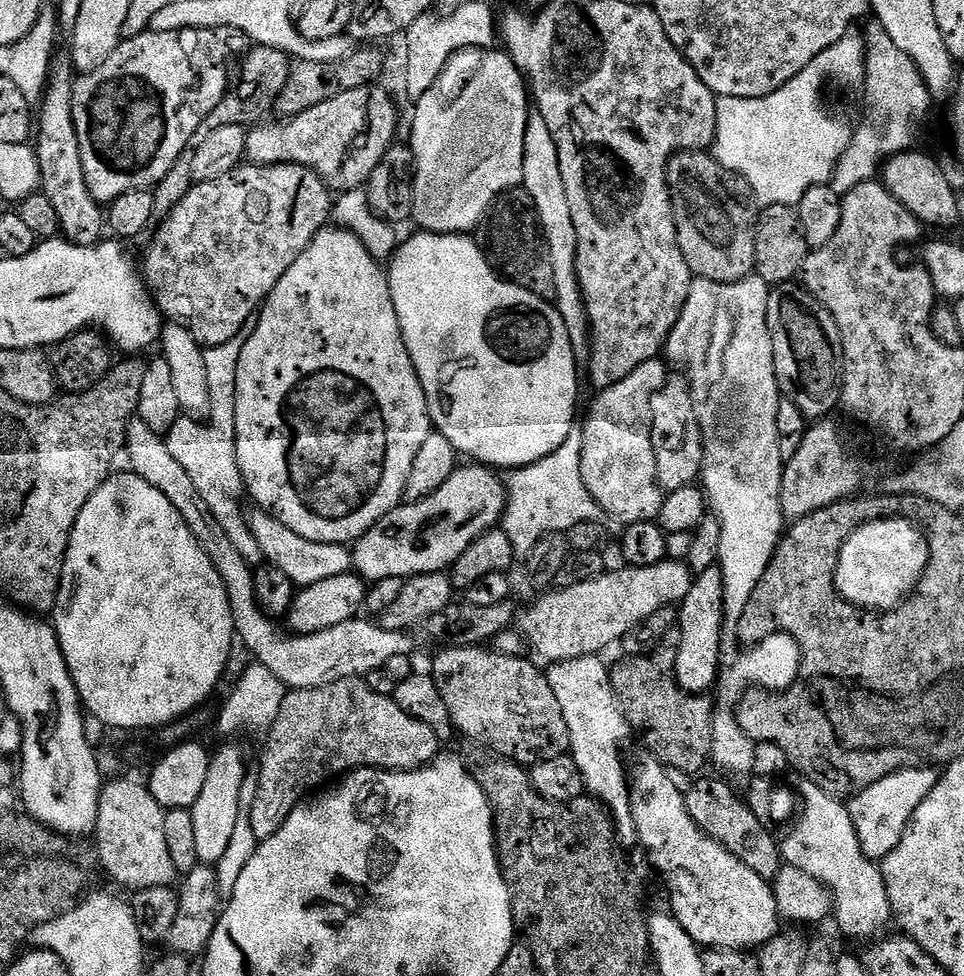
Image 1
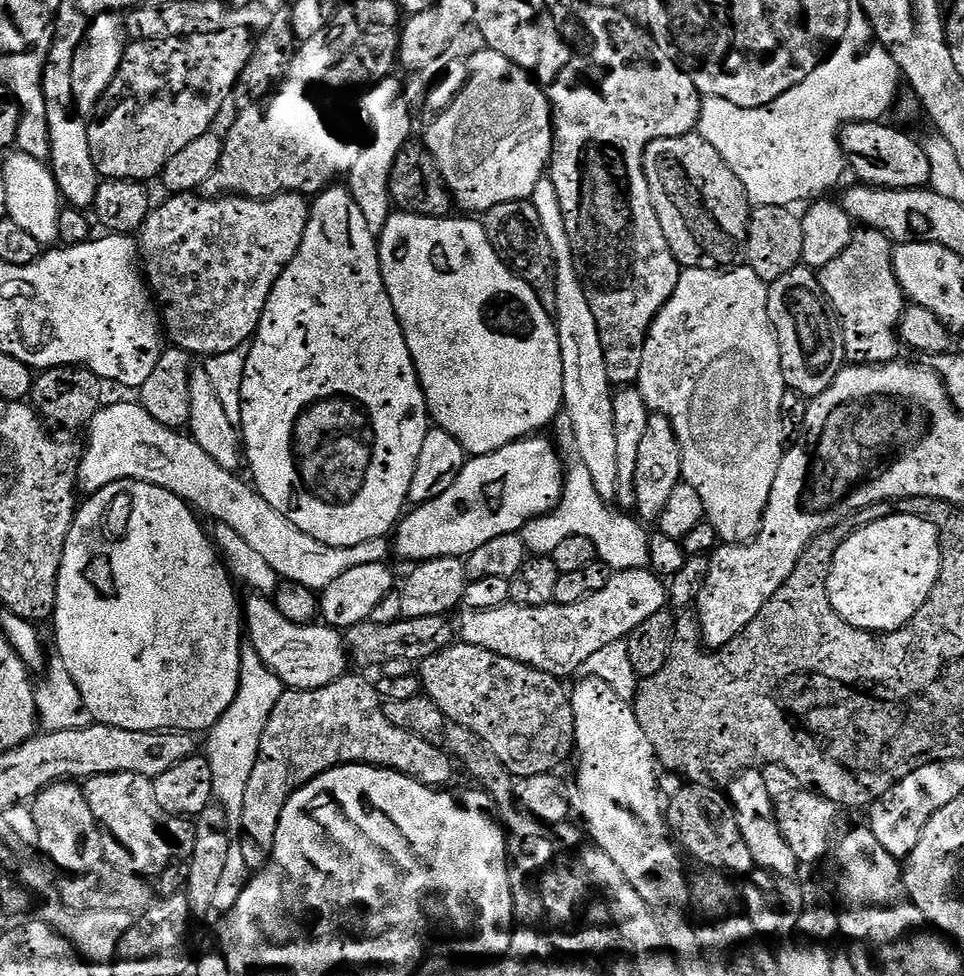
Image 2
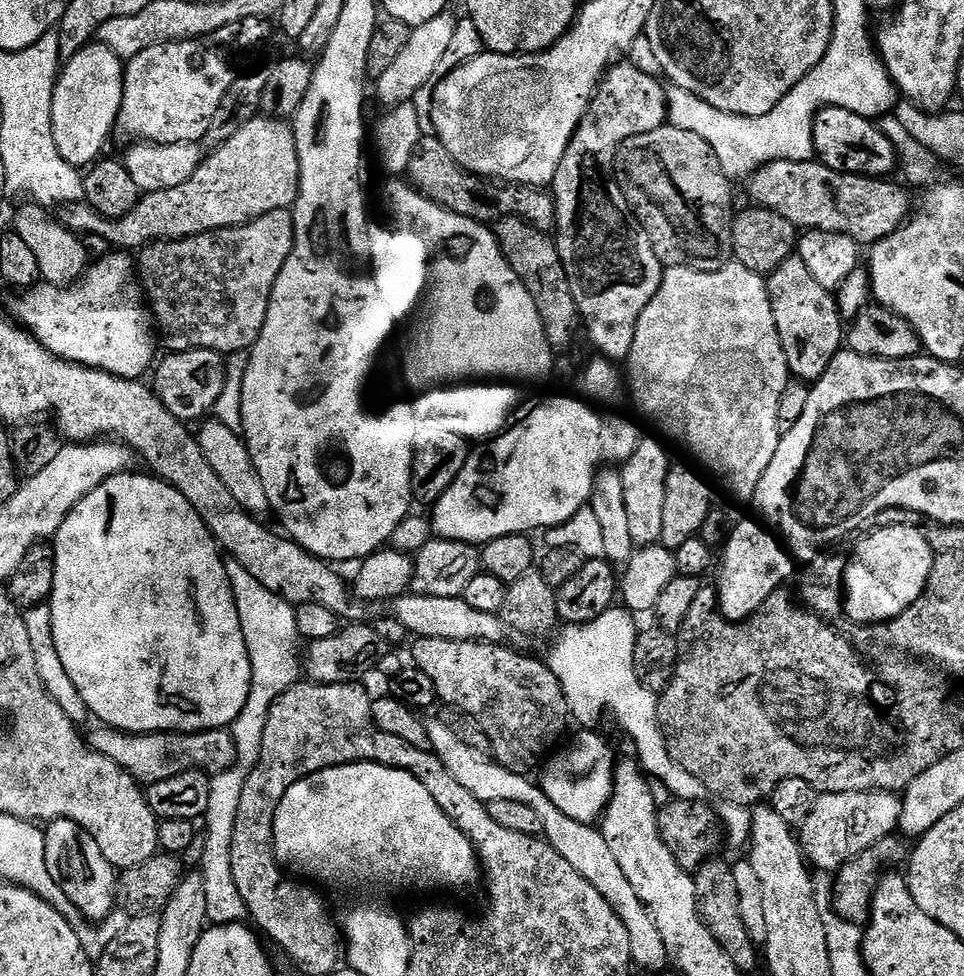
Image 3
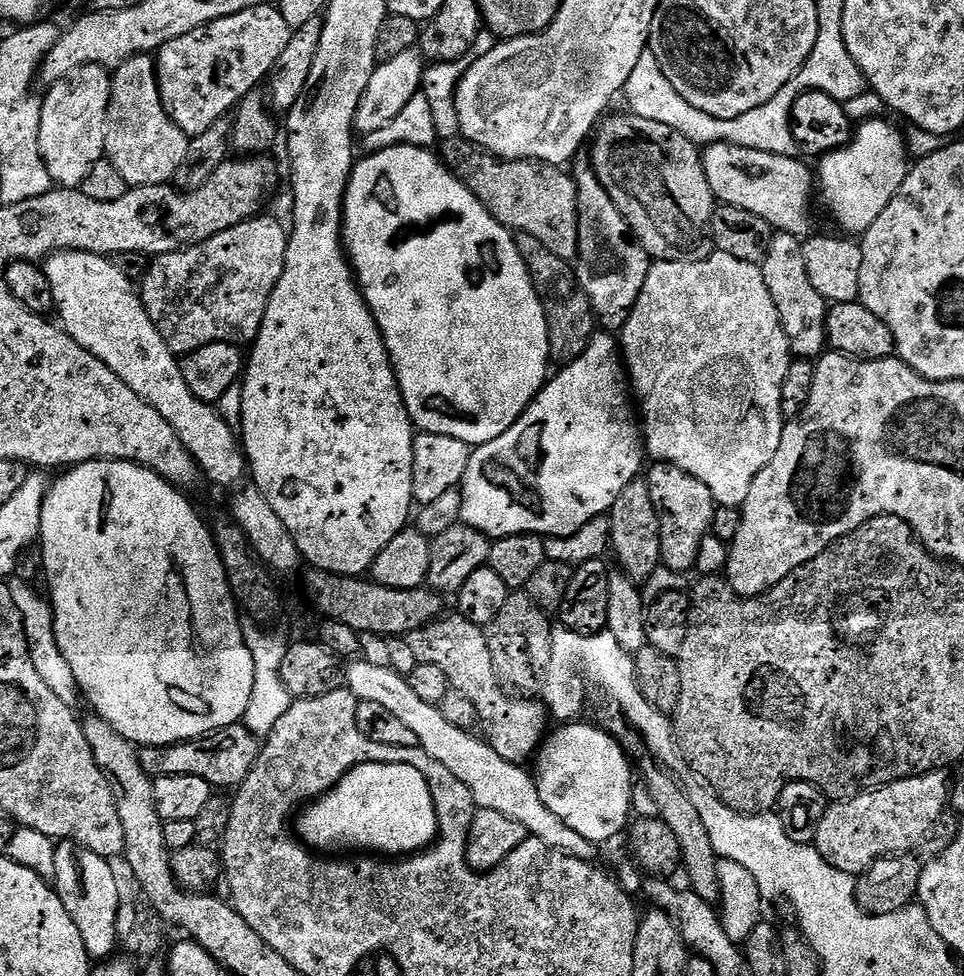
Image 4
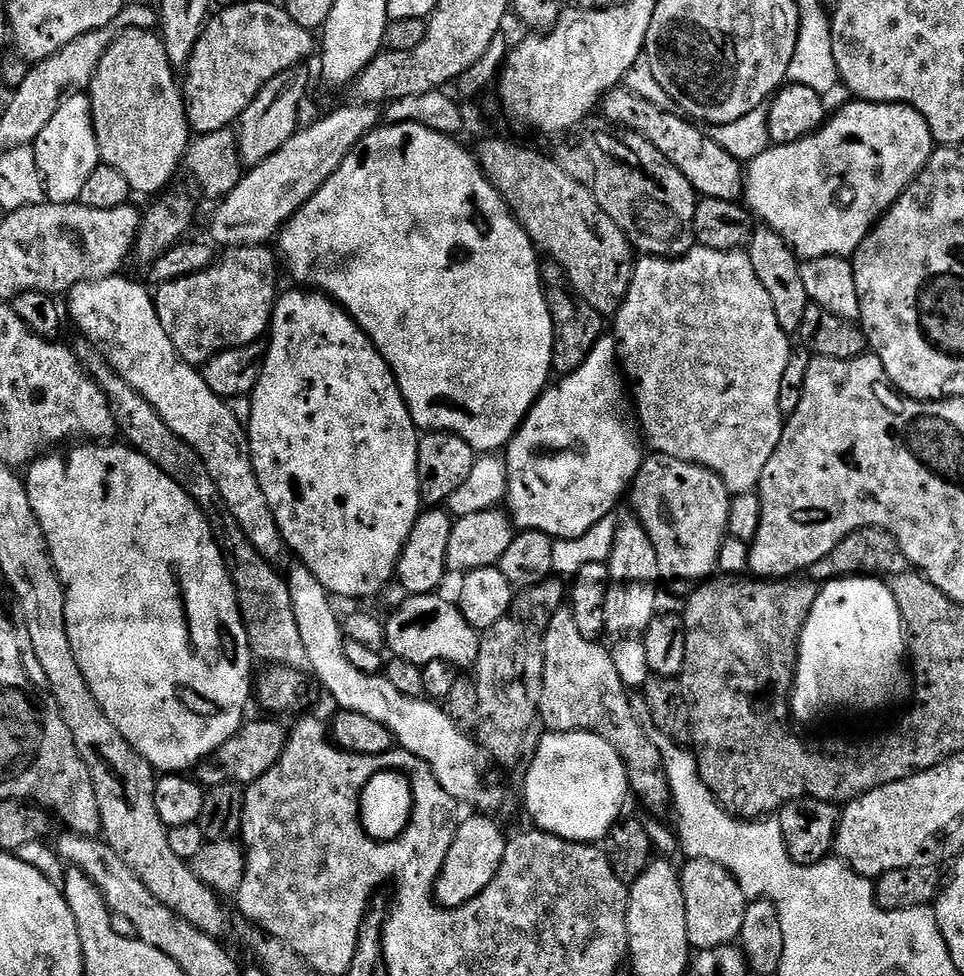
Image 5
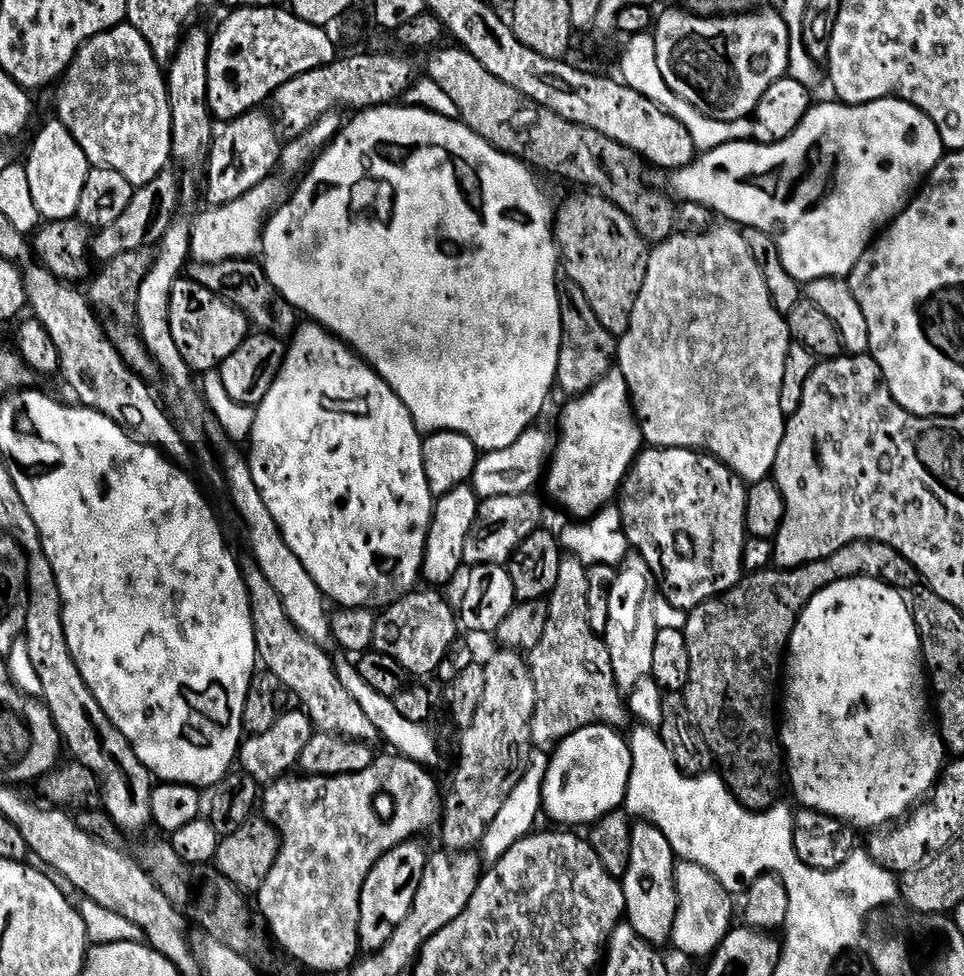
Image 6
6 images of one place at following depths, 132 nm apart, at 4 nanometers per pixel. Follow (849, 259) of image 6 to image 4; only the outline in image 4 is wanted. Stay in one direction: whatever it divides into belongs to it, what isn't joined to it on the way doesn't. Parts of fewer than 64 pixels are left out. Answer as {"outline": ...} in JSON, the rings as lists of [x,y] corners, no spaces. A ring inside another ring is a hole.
{"outline":[[[877,118],[875,120],[863,121],[853,131],[852,139],[844,147],[827,152],[825,156],[819,157],[820,172],[818,168],[818,196],[824,199],[828,212],[840,223],[841,233],[862,234],[890,206],[890,202],[898,194],[902,182],[906,178],[910,167],[910,155],[905,144],[905,133],[896,129],[894,125],[887,124],[887,119]]]}

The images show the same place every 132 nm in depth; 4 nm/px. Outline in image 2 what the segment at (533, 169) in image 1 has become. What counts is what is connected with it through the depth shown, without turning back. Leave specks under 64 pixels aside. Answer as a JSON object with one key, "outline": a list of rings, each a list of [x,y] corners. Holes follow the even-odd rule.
{"outline":[[[545,178],[534,186],[531,199],[538,218],[542,218],[542,230],[550,241],[550,250],[556,263],[556,306],[554,319],[556,333],[560,339],[562,354],[562,405],[563,415],[568,415],[567,427],[572,433],[574,449],[579,463],[586,466],[592,485],[603,500],[615,501],[620,488],[618,478],[618,438],[614,422],[614,385],[608,377],[608,367],[604,357],[604,347],[600,341],[600,331],[594,322],[594,314],[588,305],[580,275],[576,269],[574,250],[570,246],[570,234],[566,234],[566,222],[558,198],[558,190],[551,178]]]}

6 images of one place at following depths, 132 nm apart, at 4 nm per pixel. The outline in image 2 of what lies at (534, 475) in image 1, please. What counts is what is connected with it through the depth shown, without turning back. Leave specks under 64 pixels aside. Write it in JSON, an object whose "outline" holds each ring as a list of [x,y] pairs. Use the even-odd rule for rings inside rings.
{"outline":[[[579,462],[573,464],[572,469],[567,469],[564,495],[561,496],[555,511],[524,525],[522,535],[525,549],[532,554],[552,554],[559,544],[566,543],[571,536],[584,536],[580,538],[595,544],[597,557],[607,564],[612,572],[648,568],[649,529],[644,529],[645,525],[635,515],[615,516],[608,509],[611,508],[609,501],[603,500],[592,485],[586,466]]]}

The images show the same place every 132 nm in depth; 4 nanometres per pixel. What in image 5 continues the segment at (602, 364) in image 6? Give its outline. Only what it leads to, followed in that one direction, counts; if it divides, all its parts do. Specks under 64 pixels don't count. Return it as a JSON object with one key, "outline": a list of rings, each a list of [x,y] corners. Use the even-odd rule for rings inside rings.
{"outline":[[[545,259],[541,263],[540,281],[544,287],[544,297],[548,303],[556,339],[552,347],[552,371],[561,377],[566,377],[574,370],[578,370],[582,362],[586,362],[586,358],[594,350],[596,343],[600,341],[601,336],[605,335],[606,320],[598,310],[594,310],[594,306],[588,304],[581,293],[574,290],[572,279],[558,262]]]}

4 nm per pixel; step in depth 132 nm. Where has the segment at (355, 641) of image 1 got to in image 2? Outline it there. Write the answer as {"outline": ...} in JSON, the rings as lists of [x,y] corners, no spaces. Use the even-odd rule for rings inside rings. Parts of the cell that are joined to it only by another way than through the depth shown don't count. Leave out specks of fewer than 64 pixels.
{"outline":[[[252,594],[249,597],[242,604],[246,639],[253,644],[261,662],[289,689],[321,688],[349,671],[350,653],[345,637],[336,628],[324,622],[298,624],[282,618],[267,595]]]}

